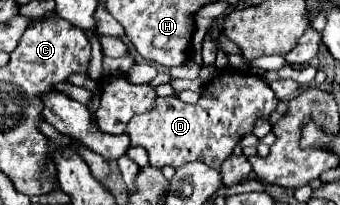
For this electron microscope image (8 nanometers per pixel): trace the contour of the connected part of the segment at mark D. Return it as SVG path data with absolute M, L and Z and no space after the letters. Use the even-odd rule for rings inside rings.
M223 71L207 83L197 105L187 105L173 97L159 97L155 109L133 117L125 133L131 137L131 145L147 149L151 165L157 169L165 165L177 169L191 161L203 161L219 169L239 139L253 131L257 119L269 119L277 103L279 99L263 79L237 71Z

